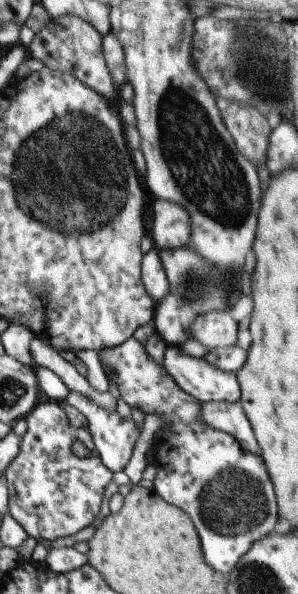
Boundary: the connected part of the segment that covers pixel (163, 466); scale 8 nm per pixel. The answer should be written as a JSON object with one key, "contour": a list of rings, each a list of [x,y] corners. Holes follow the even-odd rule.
{"contour":[[[132,337],[128,344],[121,344],[104,351],[98,351],[107,377],[117,386],[121,398],[131,407],[139,408],[144,414],[157,414],[165,420],[166,436],[155,444],[152,461],[157,468],[156,480],[152,483],[154,490],[160,493],[169,503],[184,508],[192,516],[192,522],[200,530],[202,548],[206,560],[218,572],[232,572],[246,552],[250,552],[252,544],[262,538],[268,538],[278,526],[278,500],[274,492],[274,484],[270,480],[266,462],[262,456],[246,452],[235,436],[218,430],[204,422],[202,416],[203,404],[200,399],[186,392],[166,370],[164,364],[154,362],[144,344]],[[212,530],[234,530],[232,534],[212,532]]]}

